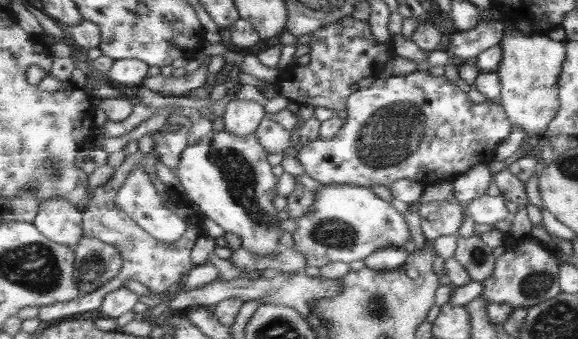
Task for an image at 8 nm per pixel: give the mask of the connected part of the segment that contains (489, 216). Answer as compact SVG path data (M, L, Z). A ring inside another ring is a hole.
M486 194L475 197L467 205L467 216L475 224L492 226L511 217L505 208L505 199L501 195L489 196Z

